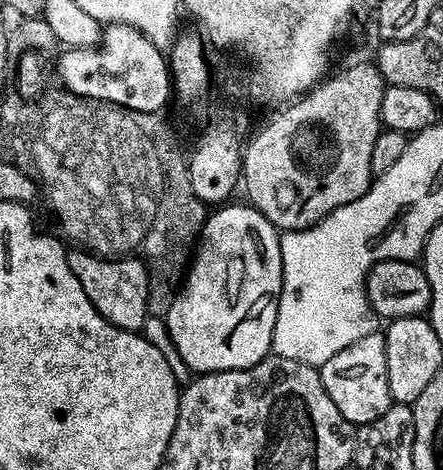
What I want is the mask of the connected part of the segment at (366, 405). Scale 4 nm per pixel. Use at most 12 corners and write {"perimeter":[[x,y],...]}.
{"perimeter":[[377,331],[319,366],[334,407],[365,425],[393,405]]}

